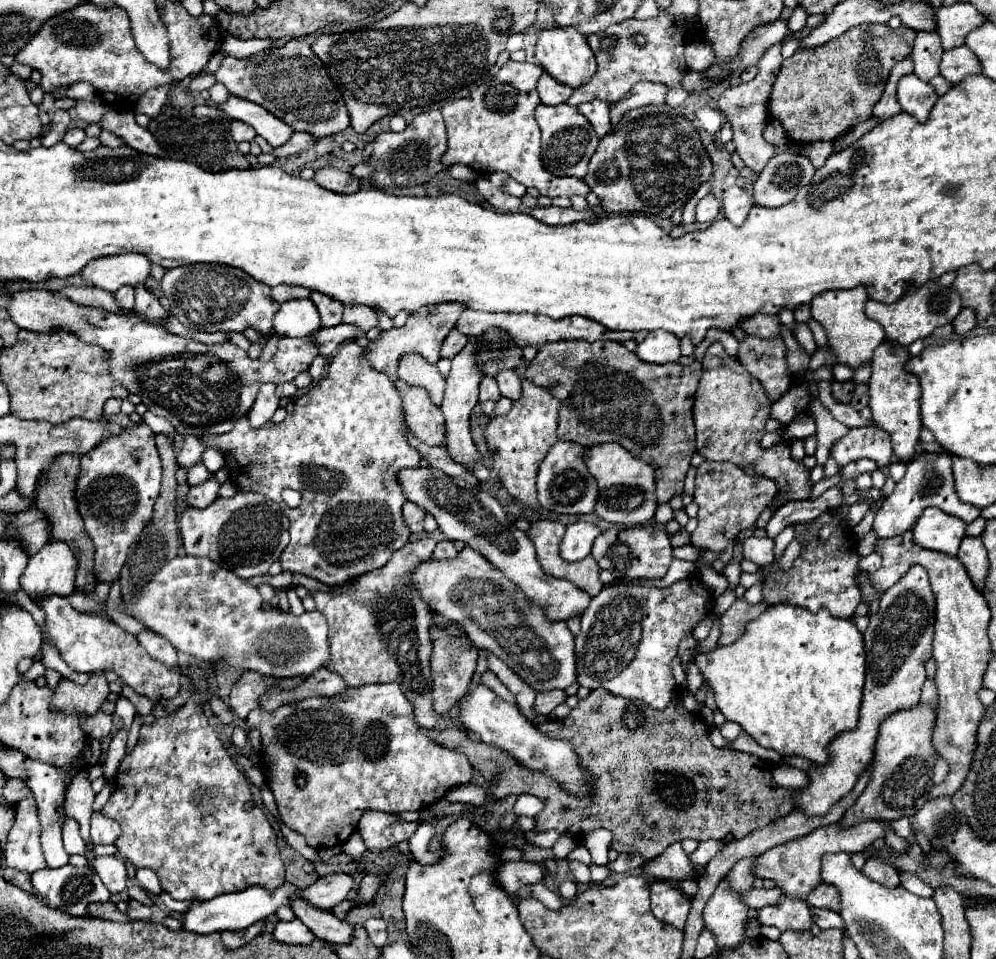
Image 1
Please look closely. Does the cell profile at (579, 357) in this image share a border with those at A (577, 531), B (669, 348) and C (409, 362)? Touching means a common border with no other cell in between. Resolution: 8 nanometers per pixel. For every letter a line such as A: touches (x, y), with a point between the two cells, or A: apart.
A: apart
B: touches (652, 363)
C: apart

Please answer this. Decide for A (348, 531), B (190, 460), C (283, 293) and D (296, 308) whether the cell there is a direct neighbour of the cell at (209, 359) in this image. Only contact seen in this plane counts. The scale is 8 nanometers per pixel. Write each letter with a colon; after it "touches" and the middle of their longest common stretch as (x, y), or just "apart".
A: touches (224, 432)
B: touches (192, 435)
C: apart
D: touches (299, 336)

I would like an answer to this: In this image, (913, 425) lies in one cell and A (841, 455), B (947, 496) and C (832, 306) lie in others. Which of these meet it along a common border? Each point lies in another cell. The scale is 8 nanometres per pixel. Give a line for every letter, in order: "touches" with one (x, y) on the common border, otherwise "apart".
A: touches (887, 436)
B: touches (912, 457)
C: touches (874, 350)

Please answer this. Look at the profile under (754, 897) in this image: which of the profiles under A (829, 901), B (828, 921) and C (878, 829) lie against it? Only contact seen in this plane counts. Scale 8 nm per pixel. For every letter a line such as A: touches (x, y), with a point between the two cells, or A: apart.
A: apart
B: apart
C: touches (781, 889)

